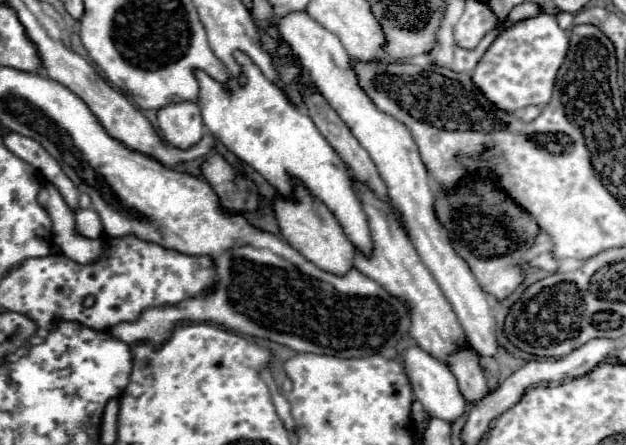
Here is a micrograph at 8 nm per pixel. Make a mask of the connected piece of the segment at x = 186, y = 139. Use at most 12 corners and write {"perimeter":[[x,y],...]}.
{"perimeter":[[173,102],[157,112],[159,132],[177,148],[203,138],[197,102]]}

